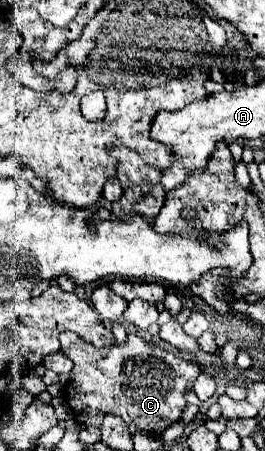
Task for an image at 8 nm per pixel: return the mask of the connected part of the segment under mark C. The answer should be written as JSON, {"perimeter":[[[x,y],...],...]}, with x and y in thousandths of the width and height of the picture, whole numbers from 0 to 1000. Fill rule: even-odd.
{"perimeter":[[[238,736],[223,749],[230,776],[283,807],[268,820],[283,834],[253,856],[253,891],[275,909],[283,936],[313,945],[374,949],[389,918],[442,918],[472,936],[509,936],[540,958],[608,962],[683,927],[683,914],[706,900],[691,878],[758,825],[743,803],[675,794],[509,741],[487,741],[464,763],[389,776],[321,763],[275,736]]]}

